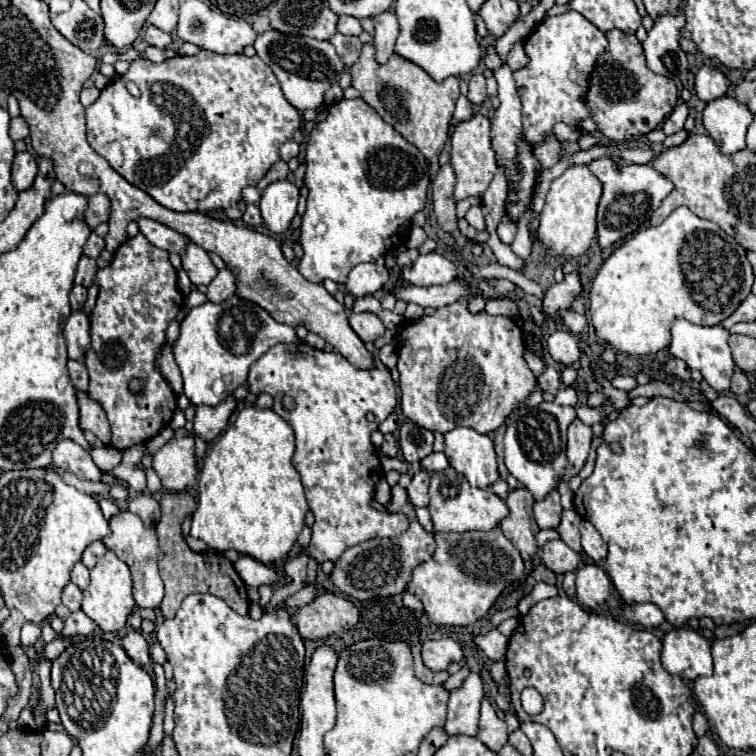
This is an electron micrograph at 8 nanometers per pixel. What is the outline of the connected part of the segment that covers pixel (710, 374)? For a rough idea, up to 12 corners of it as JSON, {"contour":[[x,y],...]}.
{"contour":[[684,319],[668,351],[718,393],[730,389],[730,333]]}

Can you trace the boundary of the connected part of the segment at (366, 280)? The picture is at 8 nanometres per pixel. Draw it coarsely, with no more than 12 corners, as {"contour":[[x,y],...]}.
{"contour":[[378,263],[352,267],[346,291],[354,297],[374,295],[388,281]]}

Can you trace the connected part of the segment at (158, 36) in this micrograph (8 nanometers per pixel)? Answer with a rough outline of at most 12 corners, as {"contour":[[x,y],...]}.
{"contour":[[154,25],[146,27],[144,41],[148,45],[166,49],[172,37]]}

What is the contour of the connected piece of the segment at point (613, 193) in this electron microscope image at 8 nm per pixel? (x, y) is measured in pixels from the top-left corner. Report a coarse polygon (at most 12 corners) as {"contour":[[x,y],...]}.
{"contour":[[610,157],[586,167],[604,193],[598,245],[648,225],[674,189],[652,165]]}

